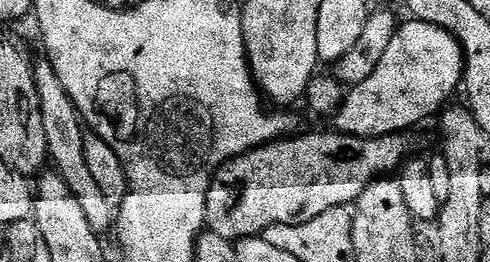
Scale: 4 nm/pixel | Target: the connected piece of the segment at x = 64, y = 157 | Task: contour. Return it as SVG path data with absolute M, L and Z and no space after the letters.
M35 59L32 65L40 102L40 118L44 124L46 151L58 175L62 177L68 190L80 202L80 210L84 210L84 218L88 218L88 222L95 232L105 234L109 228L111 231L116 220L116 212L104 198L104 194L100 194L92 174L88 171L88 161L84 159L83 121L78 115L78 110L75 108L68 90L64 90L56 70L50 65L49 59L41 59L38 61Z

